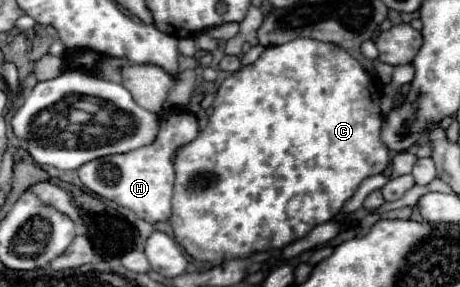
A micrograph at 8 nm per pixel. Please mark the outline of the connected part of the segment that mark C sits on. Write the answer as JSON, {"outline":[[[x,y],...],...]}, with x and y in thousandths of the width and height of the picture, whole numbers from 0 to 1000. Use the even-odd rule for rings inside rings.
{"outline":[[[639,136],[635,150],[578,164],[574,185],[548,220],[526,233],[522,247],[504,254],[474,310],[474,331],[465,345],[465,387],[457,401],[457,422],[448,449],[435,456],[435,470],[396,512],[383,540],[378,582],[383,582],[383,638],[378,638],[378,686],[374,686],[374,756],[370,784],[378,798],[378,833],[404,868],[409,889],[417,889],[430,909],[452,909],[461,923],[478,923],[491,902],[539,902],[557,875],[591,875],[591,868],[617,868],[622,854],[665,826],[683,784],[713,777],[735,749],[757,693],[778,666],[791,624],[830,603],[848,568],[848,526],[826,484],[826,317],[813,289],[813,275],[800,261],[800,247],[787,240],[787,226],[757,192],[748,171],[722,157],[722,150],[687,150],[683,136]]]}

